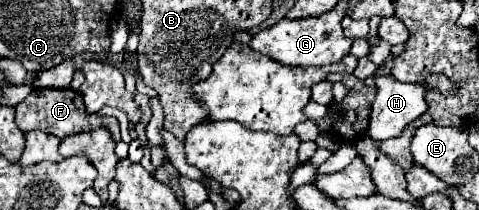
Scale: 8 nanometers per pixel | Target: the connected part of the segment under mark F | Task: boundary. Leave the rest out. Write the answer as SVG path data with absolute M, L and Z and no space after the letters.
M34 88L28 98L24 98L16 106L16 124L22 132L30 130L46 130L46 132L58 132L58 138L66 138L70 134L94 130L98 126L108 126L112 132L112 138L120 142L120 126L114 116L102 118L98 114L86 114L86 106L82 102L82 96L70 88L56 90L56 88Z

